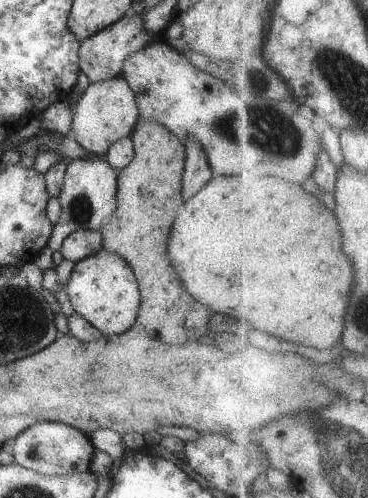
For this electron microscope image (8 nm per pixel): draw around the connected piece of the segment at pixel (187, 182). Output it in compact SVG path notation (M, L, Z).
M191 138L183 141L186 148L186 161L182 174L182 197L186 201L204 187L211 179L212 172L204 150Z

